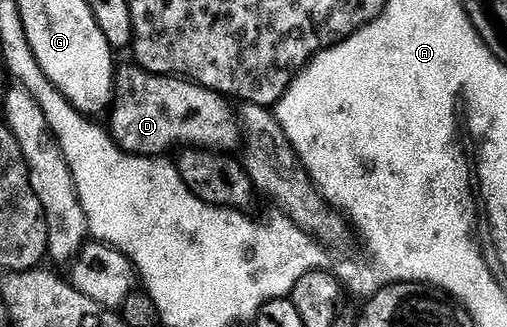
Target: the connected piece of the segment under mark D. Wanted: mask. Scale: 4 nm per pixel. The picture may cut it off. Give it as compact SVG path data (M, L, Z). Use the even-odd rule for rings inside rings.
M122 64L116 70L115 100L111 106L113 118L107 124L107 129L125 152L142 157L165 155L168 154L168 149L176 150L178 146L233 151L240 141L242 144L243 130L238 114L228 104L232 105L222 94L213 89L204 89L194 81L186 81L184 77L160 77L157 73L148 73L136 64Z

